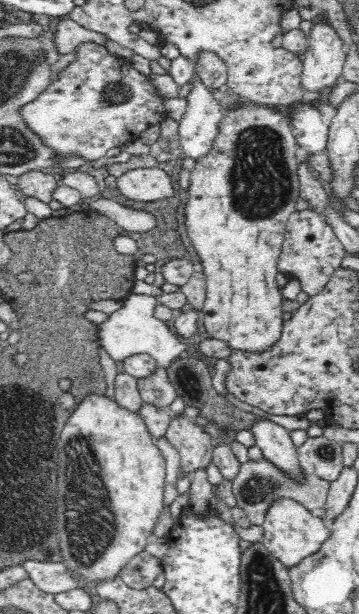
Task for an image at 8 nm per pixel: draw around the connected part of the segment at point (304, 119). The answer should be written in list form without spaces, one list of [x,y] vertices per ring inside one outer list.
[[[300,101],[293,106],[291,112],[285,112],[291,114],[287,118],[290,118],[291,126],[298,130],[295,136],[298,146],[308,154],[324,153],[329,137],[329,126],[322,122],[317,107]]]

